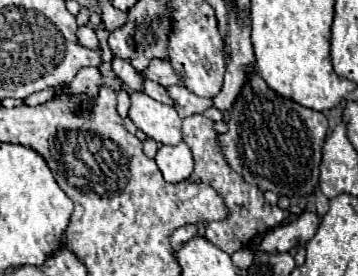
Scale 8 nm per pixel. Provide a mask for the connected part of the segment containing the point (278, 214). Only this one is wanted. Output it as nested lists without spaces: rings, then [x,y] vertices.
[[[190,115],[182,121],[182,137],[184,143],[190,147],[192,155],[194,155],[194,171],[190,175],[190,181],[198,183],[206,183],[210,185],[224,201],[226,209],[228,209],[228,217],[222,221],[214,221],[214,223],[206,223],[206,239],[212,241],[214,245],[218,245],[222,251],[226,253],[234,253],[238,249],[242,249],[252,237],[262,235],[274,227],[278,227],[286,213],[282,209],[278,209],[276,205],[270,207],[264,203],[264,195],[258,187],[248,185],[236,171],[230,169],[230,165],[224,161],[220,145],[216,143],[216,131],[212,127],[212,121],[206,119],[204,115]]]

